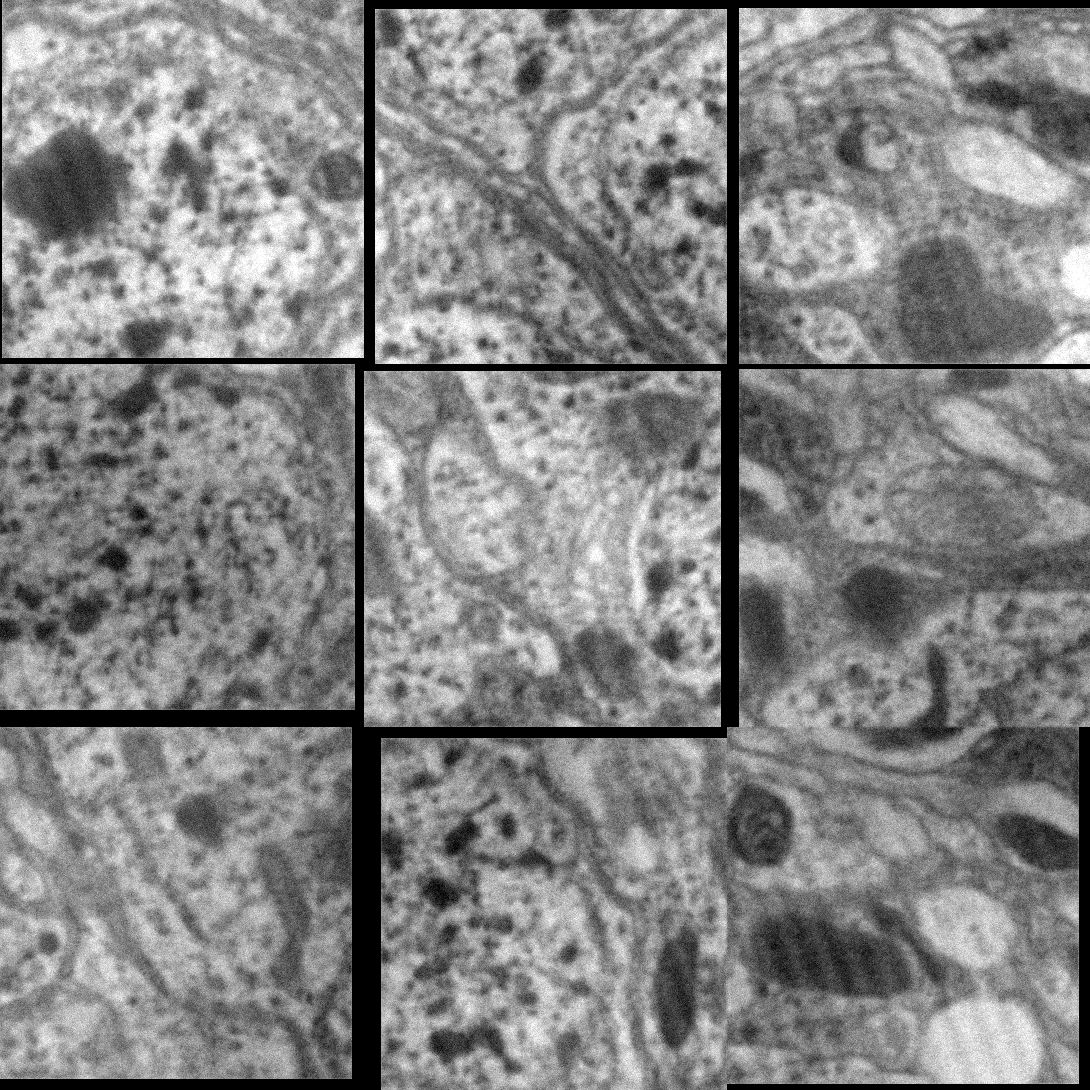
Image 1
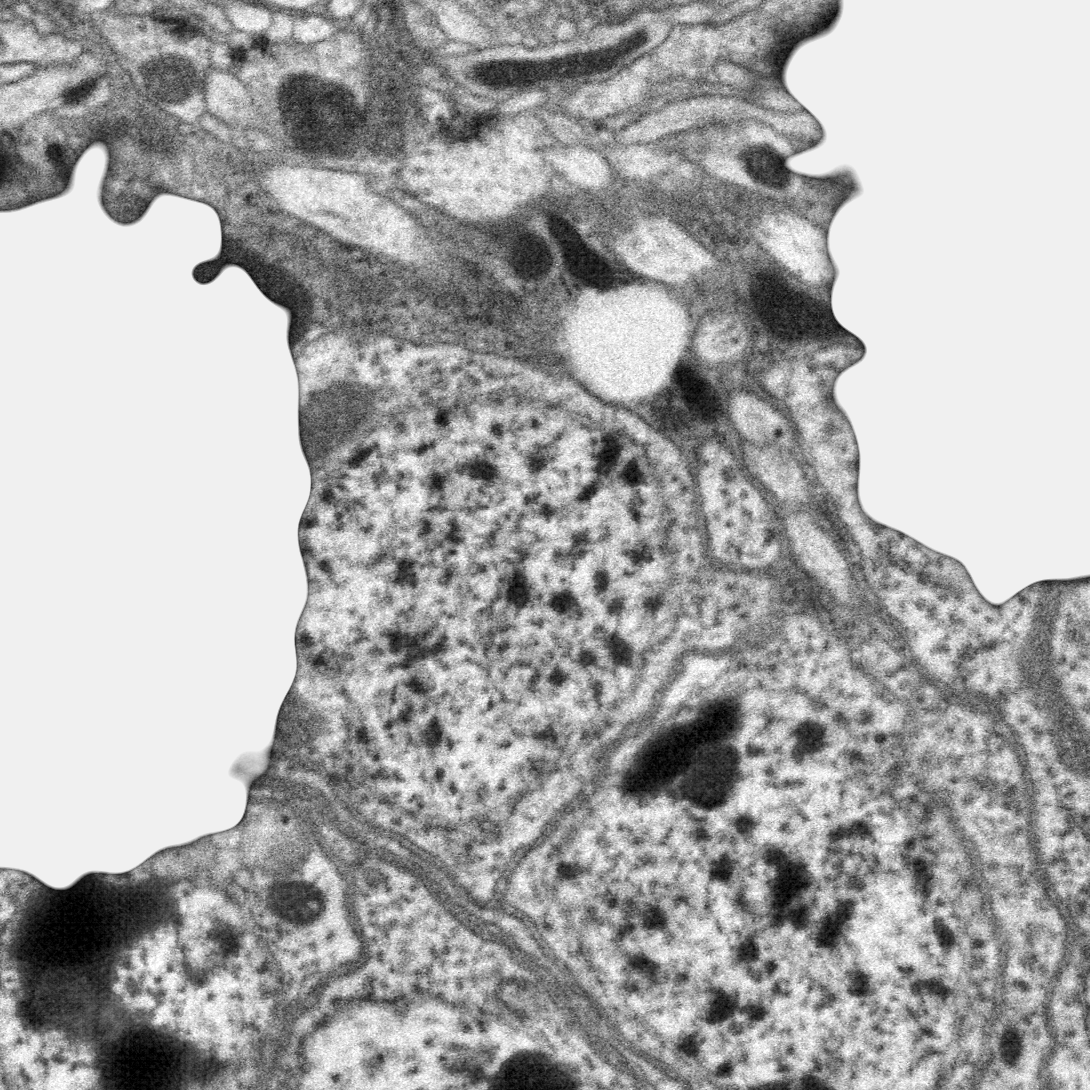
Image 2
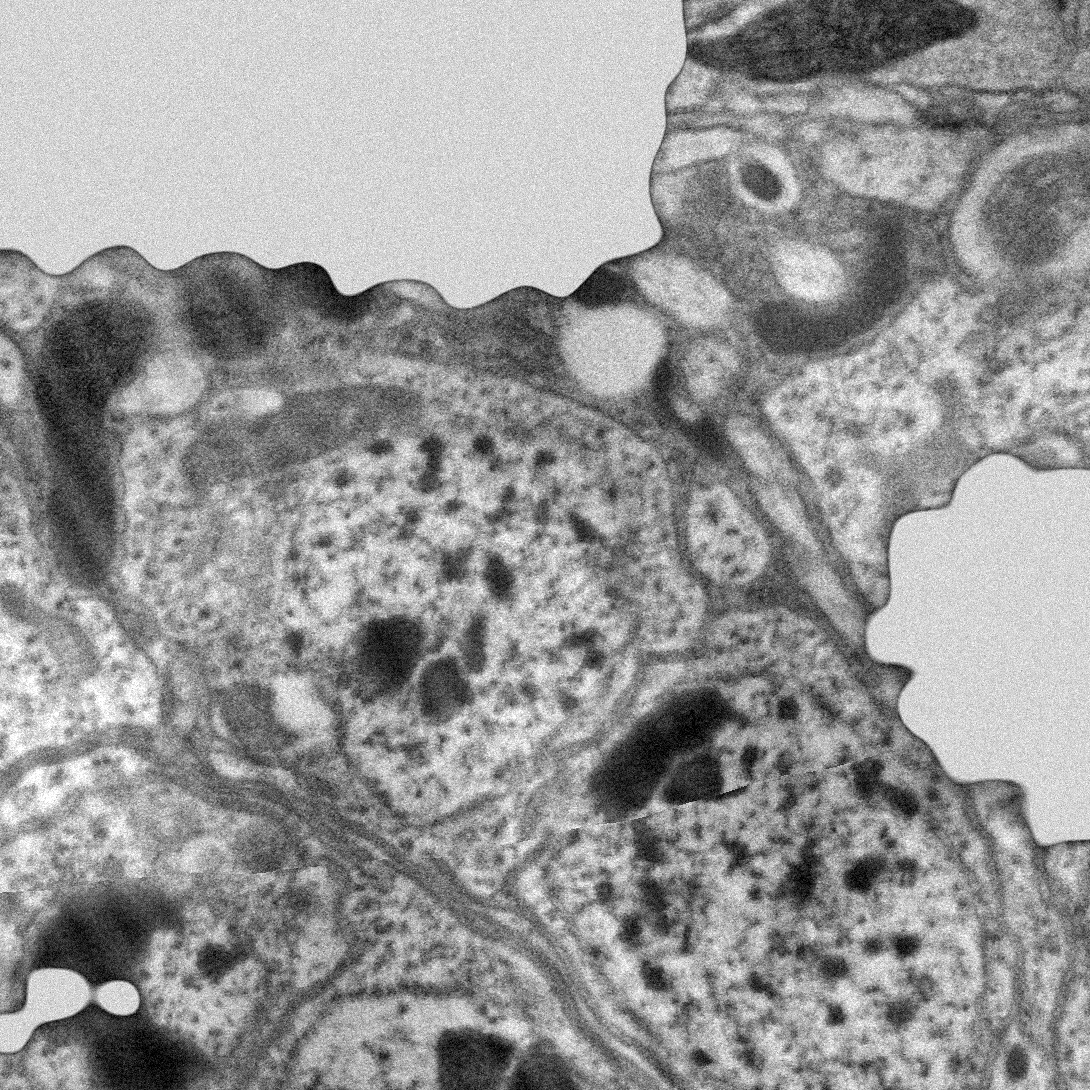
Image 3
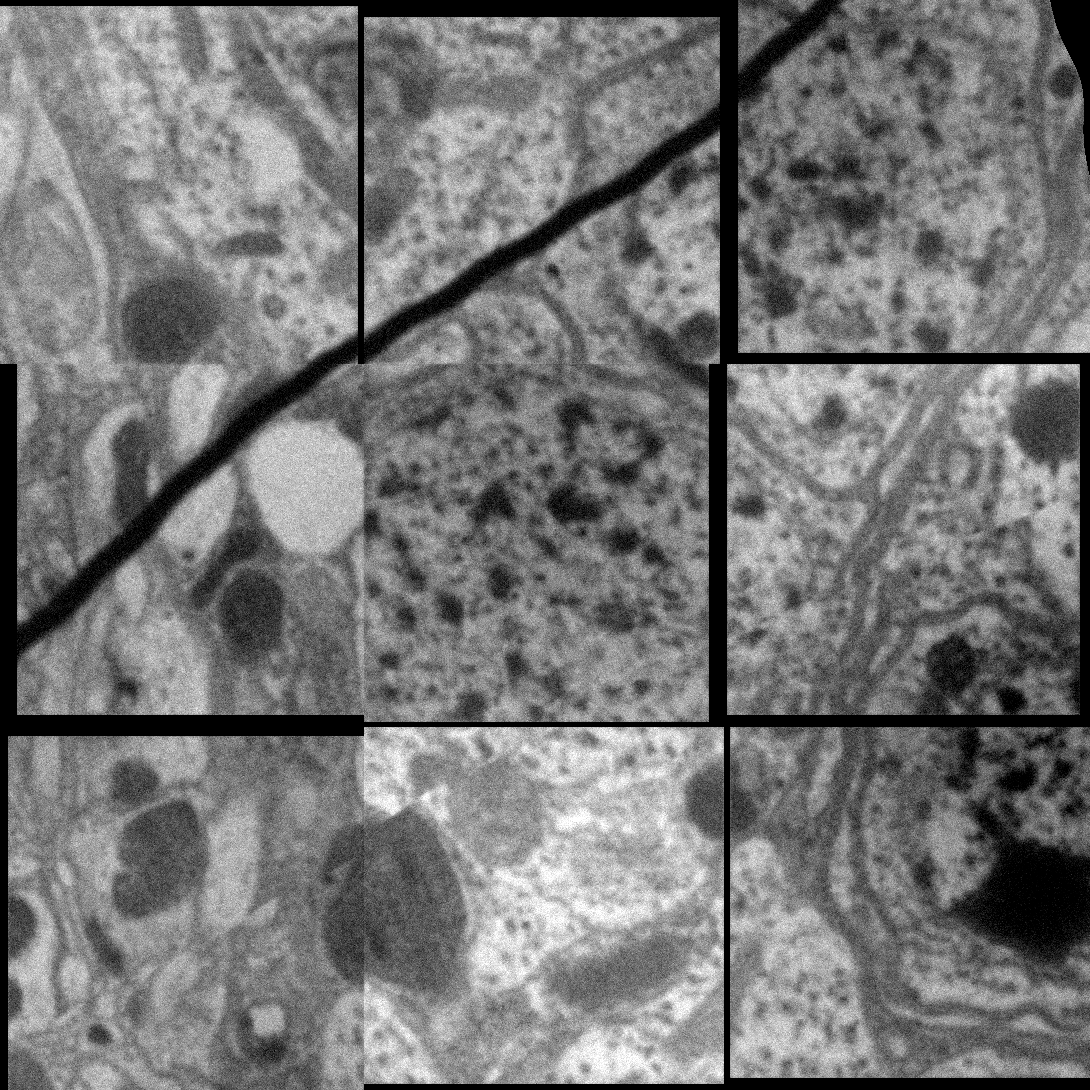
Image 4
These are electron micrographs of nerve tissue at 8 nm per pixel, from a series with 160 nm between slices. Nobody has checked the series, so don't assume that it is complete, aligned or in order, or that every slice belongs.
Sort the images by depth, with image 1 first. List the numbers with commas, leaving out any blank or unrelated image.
1, 4, 2, 3

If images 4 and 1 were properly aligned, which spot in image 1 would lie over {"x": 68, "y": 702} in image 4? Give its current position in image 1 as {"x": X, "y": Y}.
{"x": 820, "y": 775}

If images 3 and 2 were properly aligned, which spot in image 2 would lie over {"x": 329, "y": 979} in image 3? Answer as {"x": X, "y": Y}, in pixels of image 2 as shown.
{"x": 316, "y": 981}

